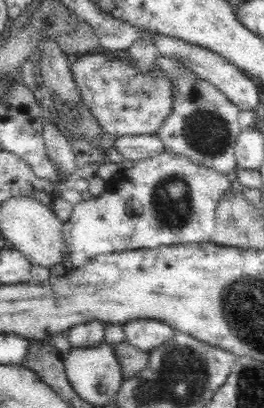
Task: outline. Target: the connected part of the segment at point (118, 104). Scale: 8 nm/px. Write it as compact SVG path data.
M89 52L71 59L70 70L83 104L91 110L103 132L122 135L153 135L171 113L173 84L161 71L159 60L155 69L141 74L135 62L115 53Z

